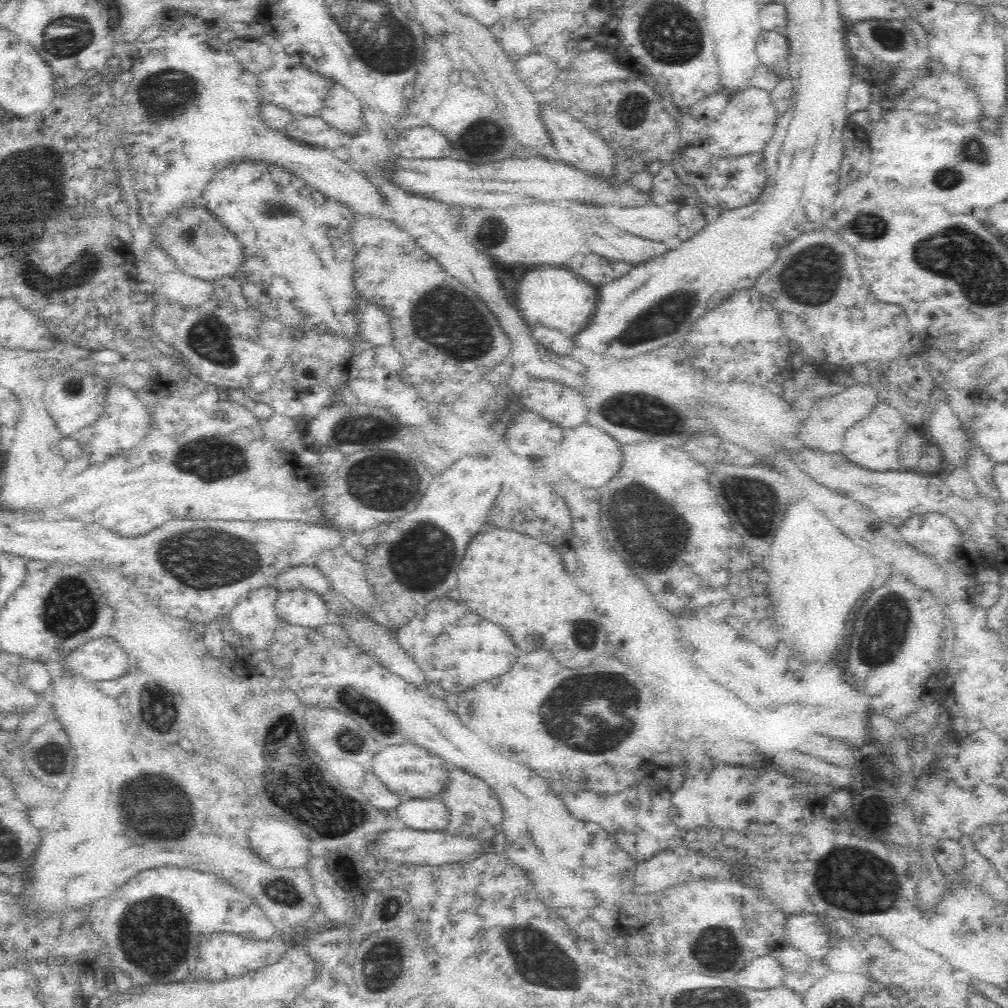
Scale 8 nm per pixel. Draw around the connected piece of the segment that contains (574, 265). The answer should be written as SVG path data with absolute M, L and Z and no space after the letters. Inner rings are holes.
M596 254L574 255L566 266L572 272L576 272L580 278L600 285L623 276L634 267L633 264L612 261Z

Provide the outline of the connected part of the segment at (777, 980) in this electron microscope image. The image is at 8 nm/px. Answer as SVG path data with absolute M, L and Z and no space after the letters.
M770 954L753 959L734 979L740 986L752 990L768 990L782 985L786 972L777 955Z

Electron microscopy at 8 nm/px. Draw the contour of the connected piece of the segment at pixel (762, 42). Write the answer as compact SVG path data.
M762 30L756 38L754 50L760 66L775 72L780 80L788 78L788 41L782 31Z

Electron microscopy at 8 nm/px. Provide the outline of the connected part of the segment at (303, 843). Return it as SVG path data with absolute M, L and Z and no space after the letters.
M276 816L254 818L249 843L252 852L272 868L307 866L314 856L310 837Z

